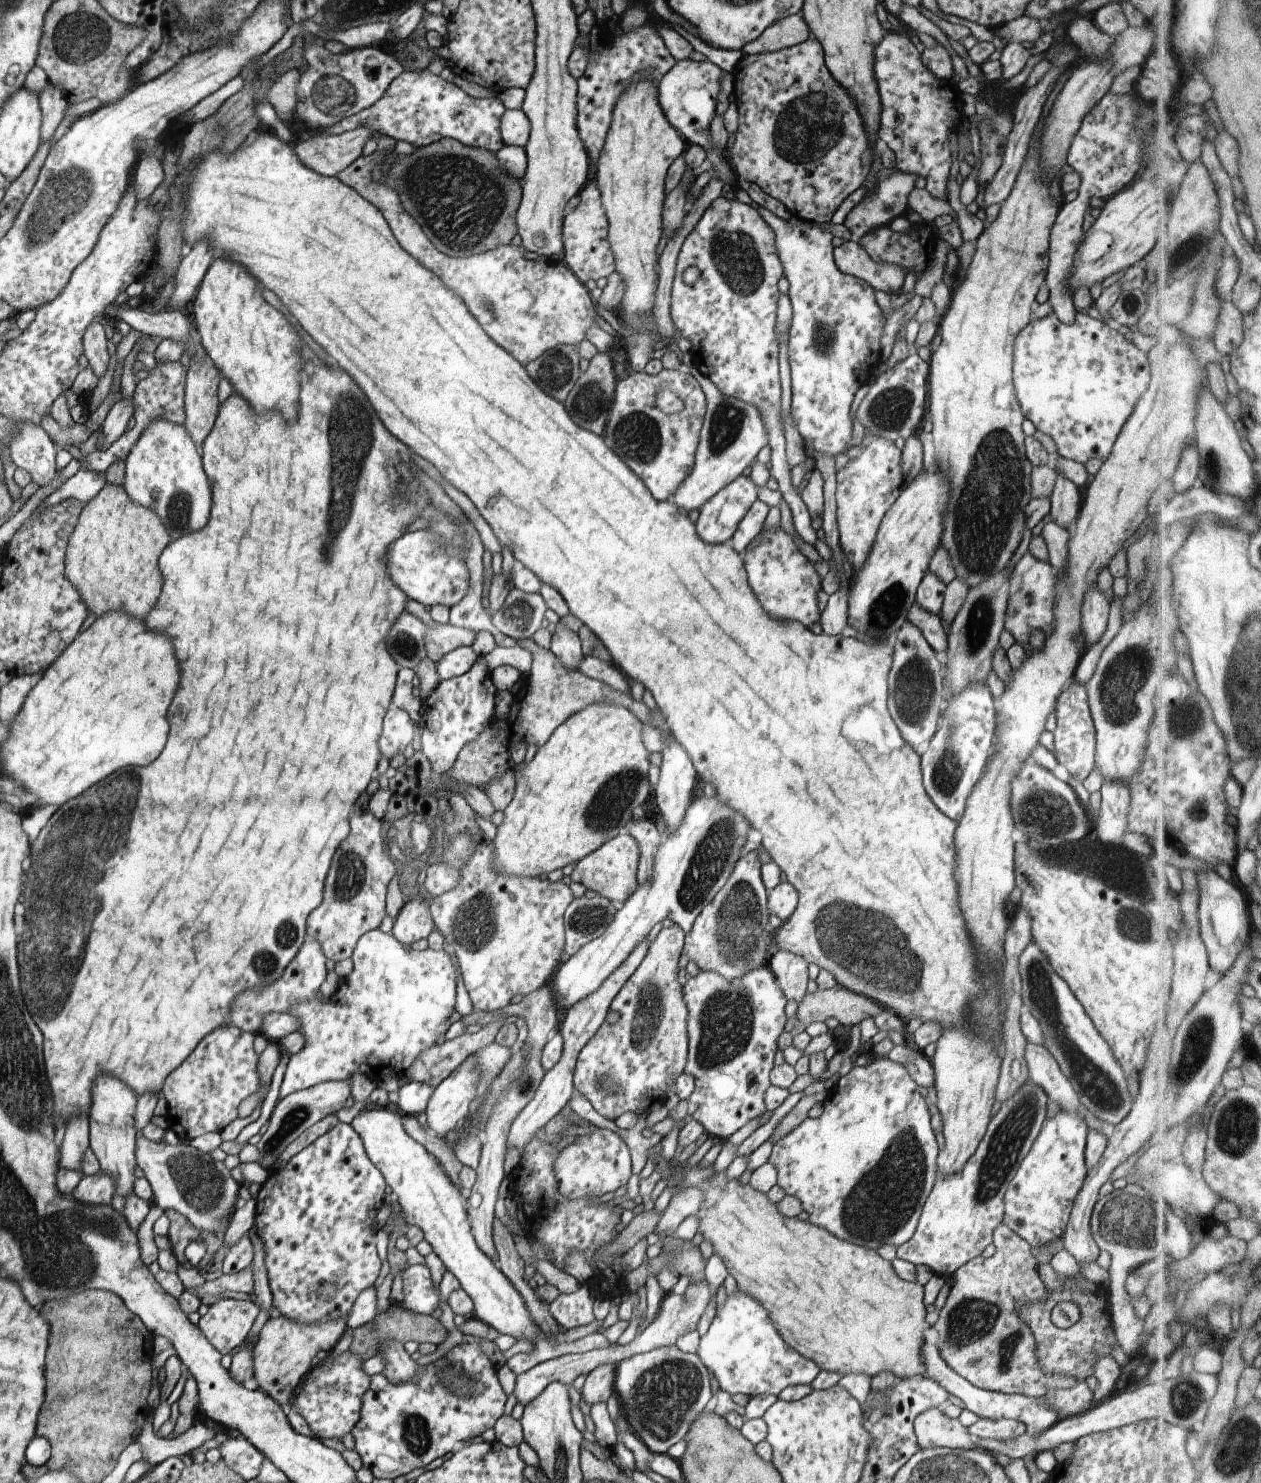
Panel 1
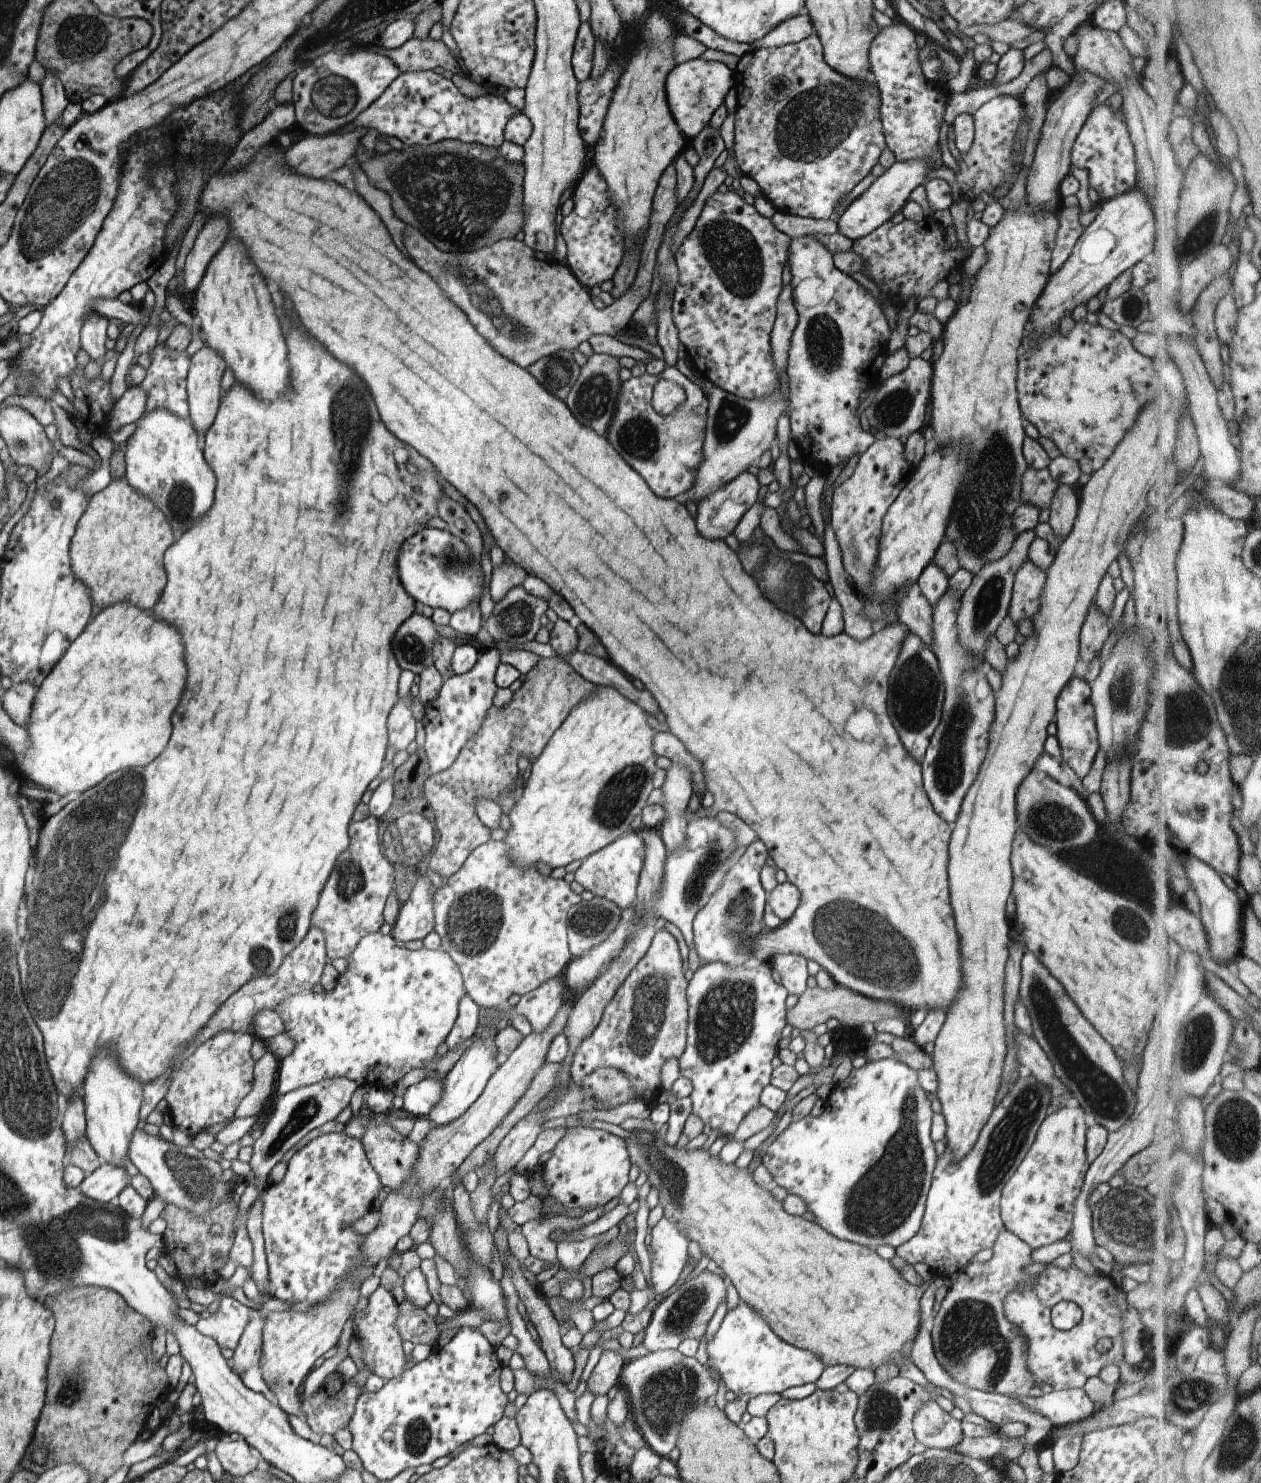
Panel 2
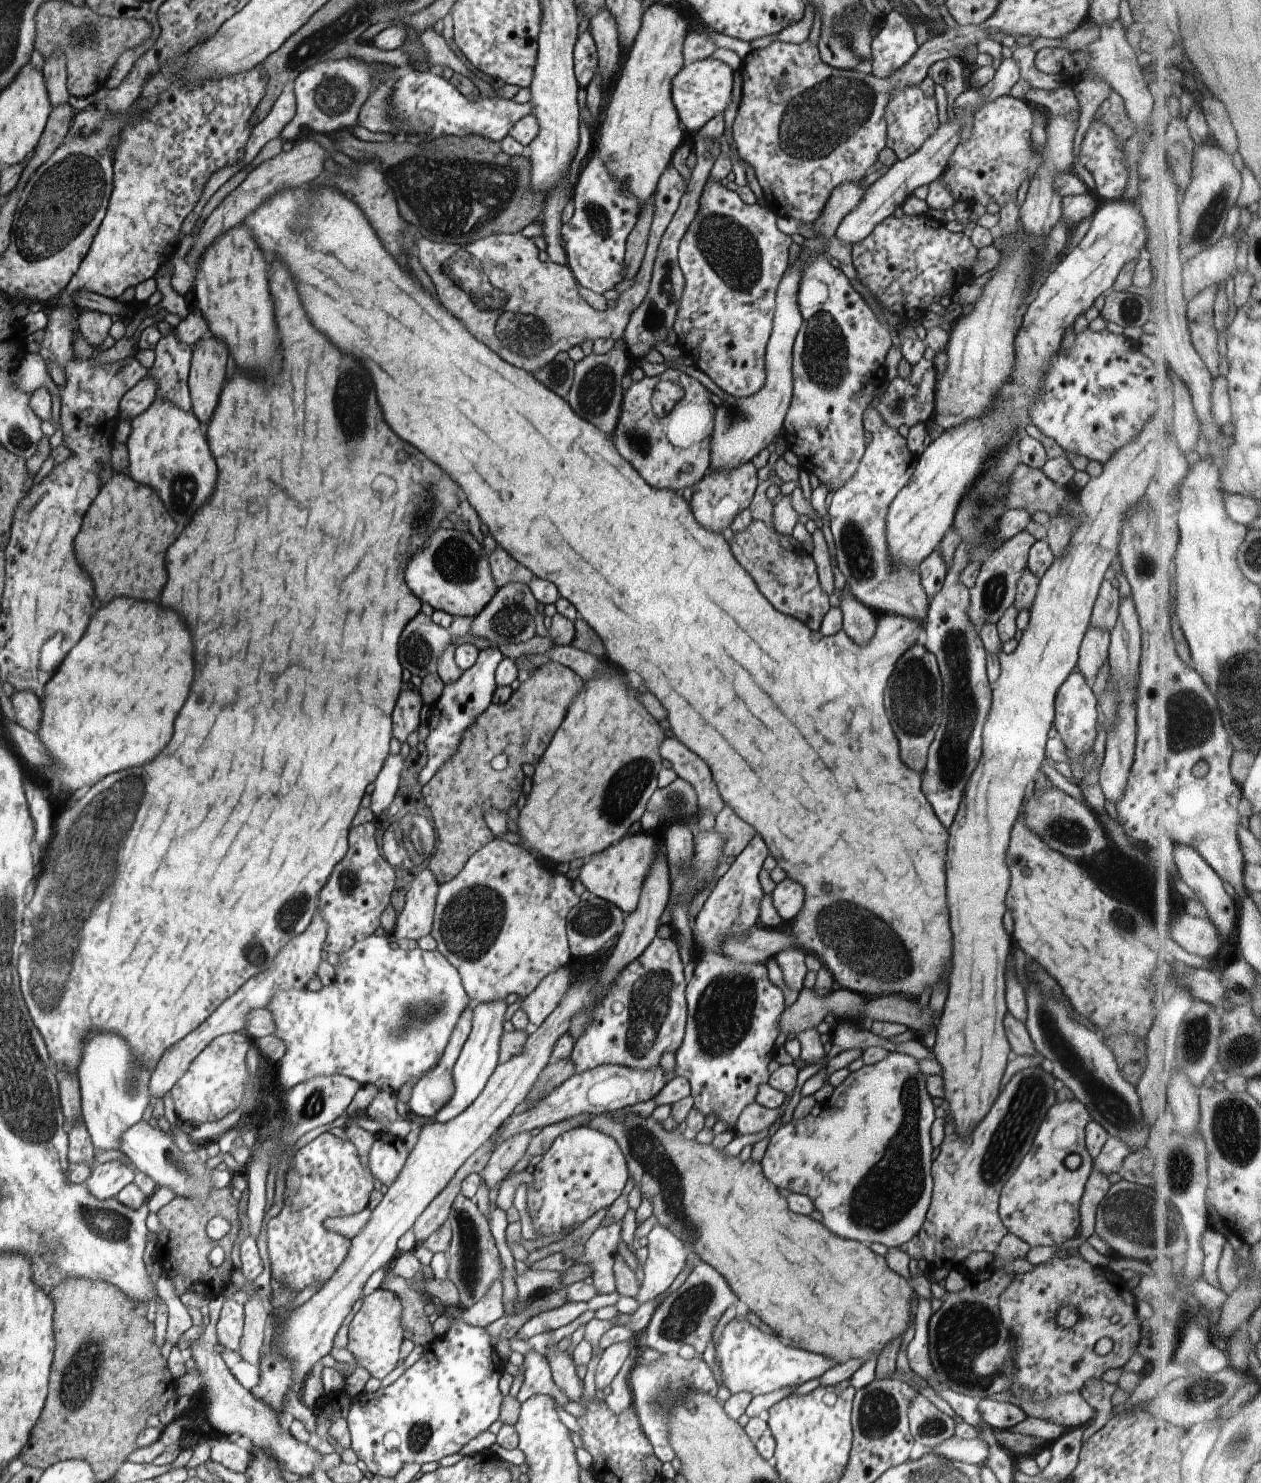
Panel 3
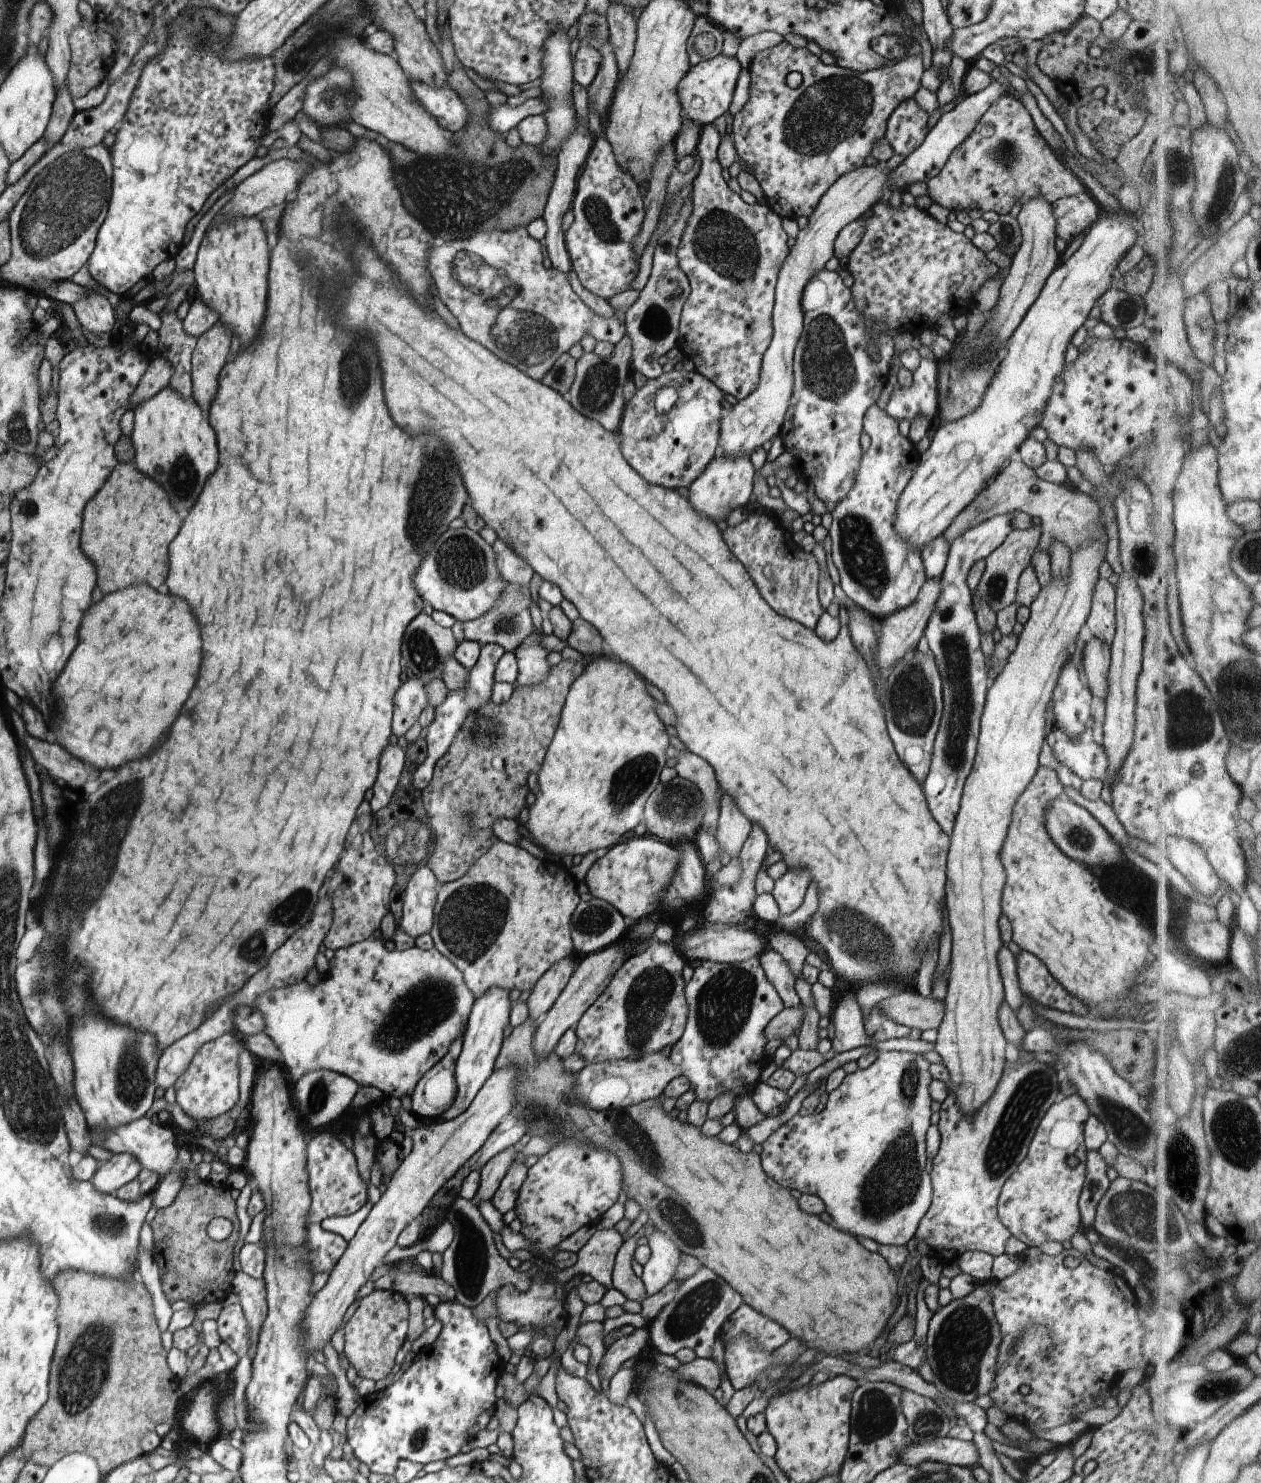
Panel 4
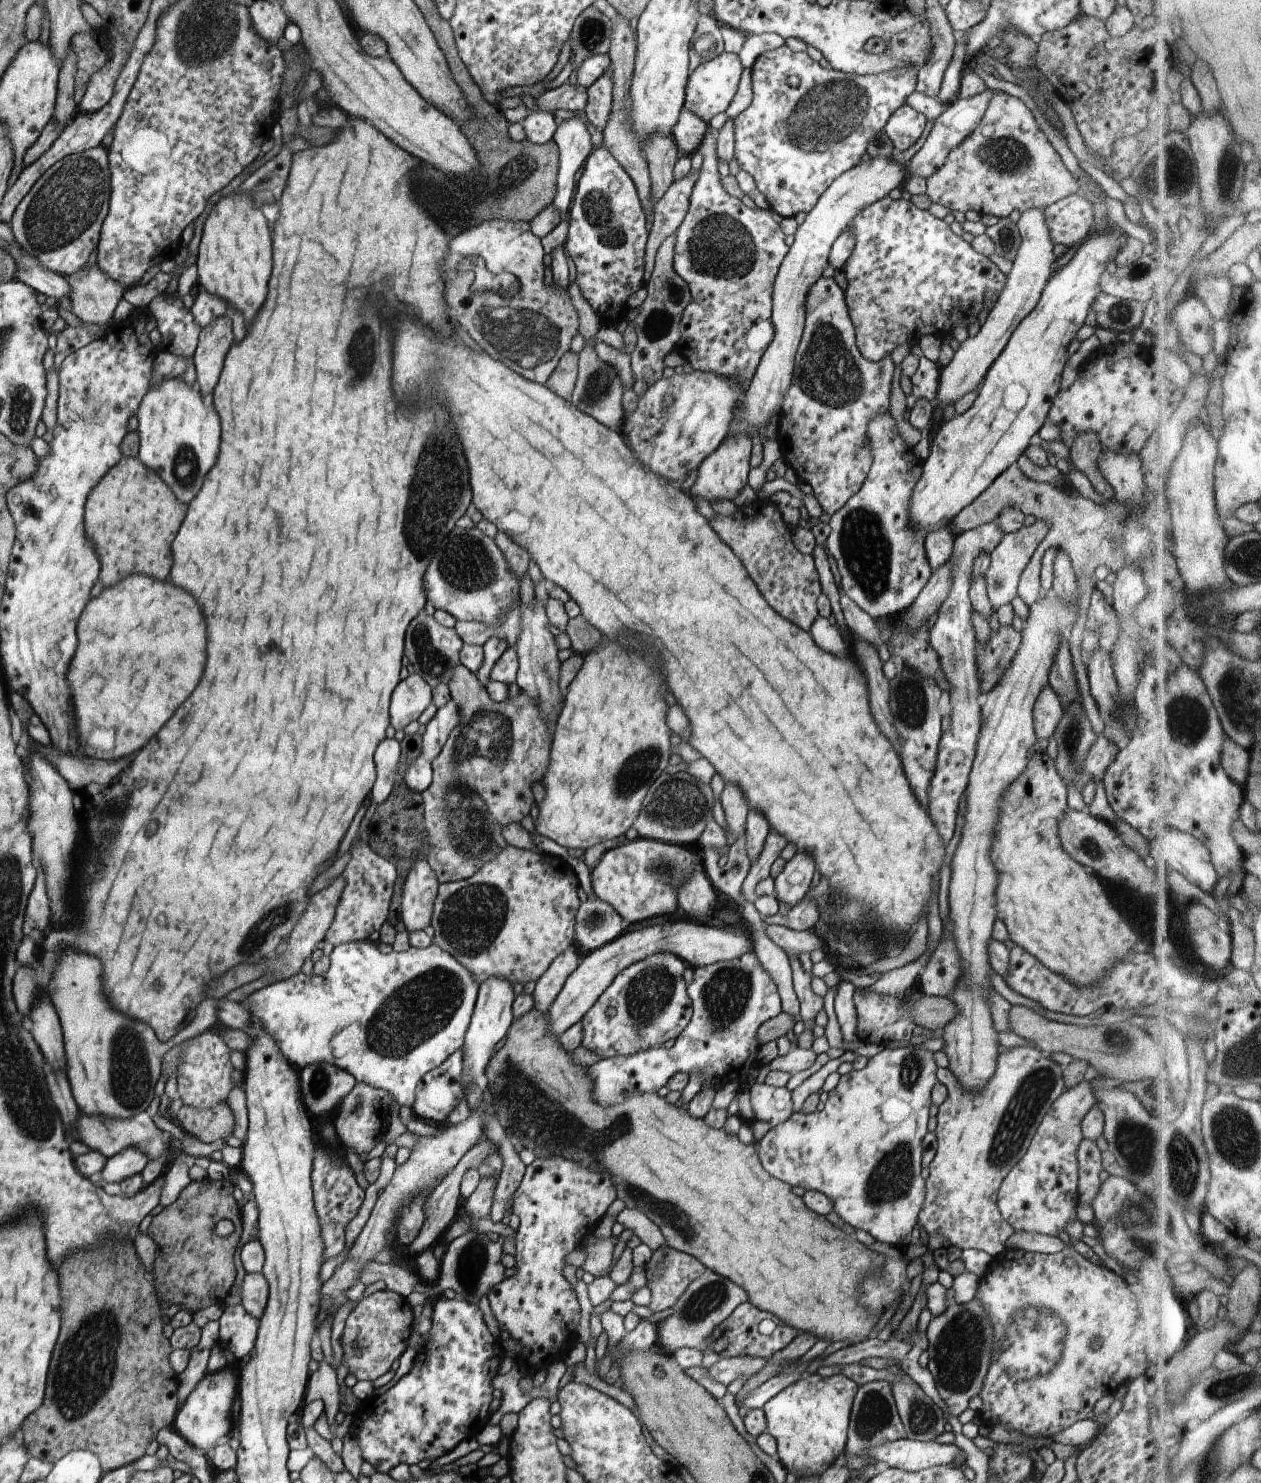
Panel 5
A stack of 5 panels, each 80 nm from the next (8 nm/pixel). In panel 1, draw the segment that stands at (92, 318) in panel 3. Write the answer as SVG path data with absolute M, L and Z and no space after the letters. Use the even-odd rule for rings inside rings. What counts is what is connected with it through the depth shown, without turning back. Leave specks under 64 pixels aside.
M94 321L84 334L83 353L89 360L89 365L93 368L99 379L105 374L110 354L106 349L105 327L100 321Z

